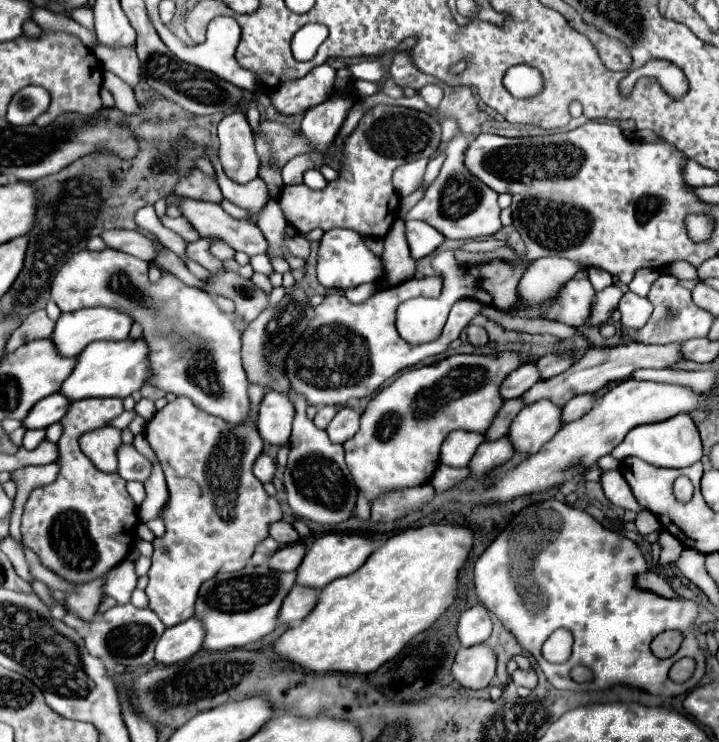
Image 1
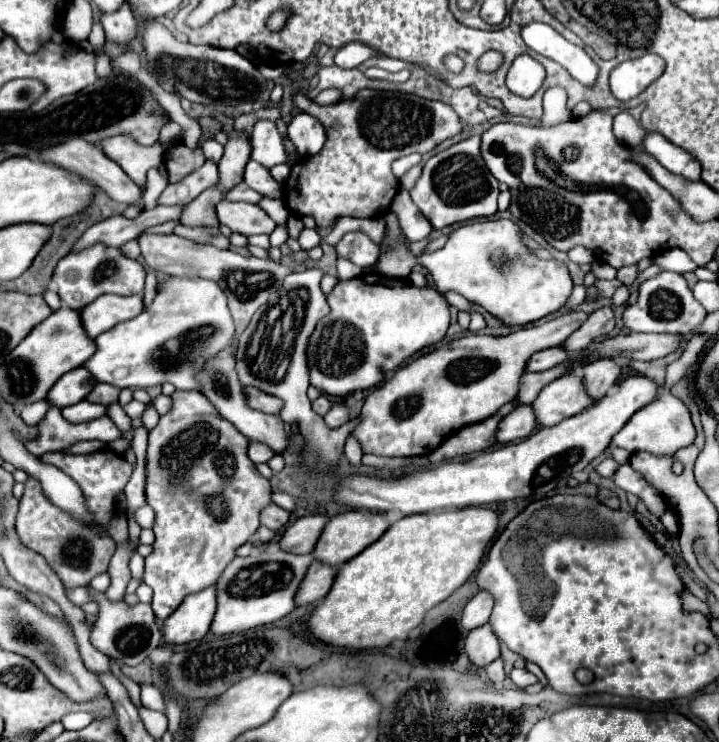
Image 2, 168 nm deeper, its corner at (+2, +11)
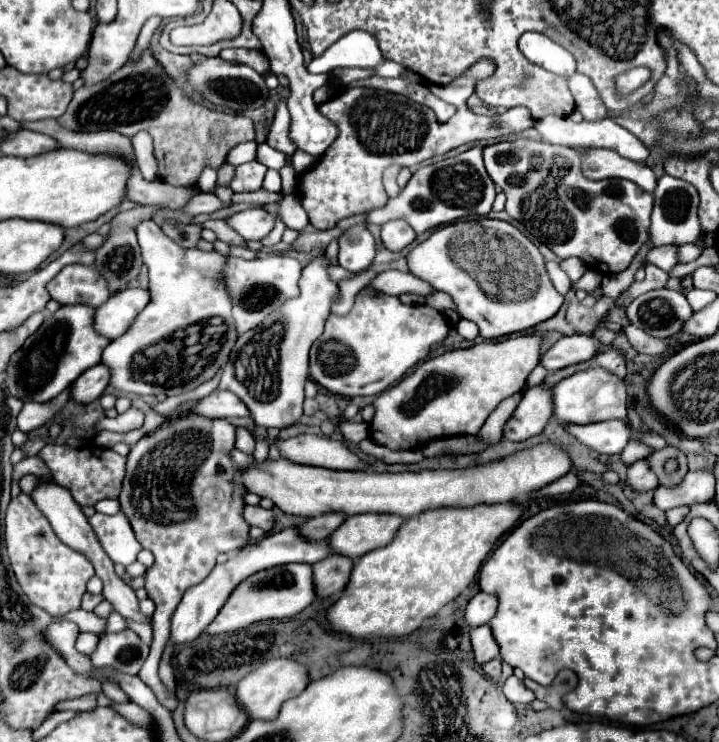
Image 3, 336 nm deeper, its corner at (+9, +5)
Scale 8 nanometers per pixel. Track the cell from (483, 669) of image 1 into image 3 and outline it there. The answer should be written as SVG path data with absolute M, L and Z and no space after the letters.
M487 624L471 630L471 646L473 646L475 662L479 666L483 666L485 662L499 656L499 646L497 646L497 642L495 642L495 638L491 634L491 628Z

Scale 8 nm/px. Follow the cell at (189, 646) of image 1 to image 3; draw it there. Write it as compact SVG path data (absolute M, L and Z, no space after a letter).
M287 528L277 534L265 536L257 544L249 544L249 546L237 550L225 564L217 564L213 568L213 572L203 582L199 582L197 586L191 586L183 594L183 600L179 602L179 606L171 618L171 642L173 644L189 644L195 638L199 638L199 634L213 622L215 614L227 600L227 594L231 592L231 588L235 588L241 582L241 578L247 578L247 574L255 574L259 570L267 570L271 566L281 566L281 564L289 564L289 562L315 564L327 556L329 556L327 540L311 544L305 538L301 538L295 528Z

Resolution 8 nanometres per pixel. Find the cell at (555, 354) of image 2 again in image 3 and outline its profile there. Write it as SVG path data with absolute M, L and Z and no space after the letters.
M563 336L557 340L539 360L539 364L553 372L563 366L571 366L575 362L585 362L587 358L595 356L595 350L599 350L601 344L593 336Z

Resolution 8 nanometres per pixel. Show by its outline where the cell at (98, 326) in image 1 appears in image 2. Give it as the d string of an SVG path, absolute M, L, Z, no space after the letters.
M102 294L92 304L82 308L82 324L88 336L96 338L102 332L114 328L116 324L138 316L142 310L144 310L142 294L140 296Z

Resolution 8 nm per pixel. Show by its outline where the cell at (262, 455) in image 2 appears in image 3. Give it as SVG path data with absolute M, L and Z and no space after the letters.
M237 428L237 444L235 444L237 450L245 452L245 454L253 454L255 450L255 440L253 436L249 434L247 428Z

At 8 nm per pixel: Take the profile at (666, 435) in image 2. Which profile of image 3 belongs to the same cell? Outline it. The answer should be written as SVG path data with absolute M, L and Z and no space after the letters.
M605 420L587 426L565 426L579 442L593 448L599 454L621 454L629 440L639 440L641 444L659 450L667 446L665 438L657 432L639 432L623 420Z

